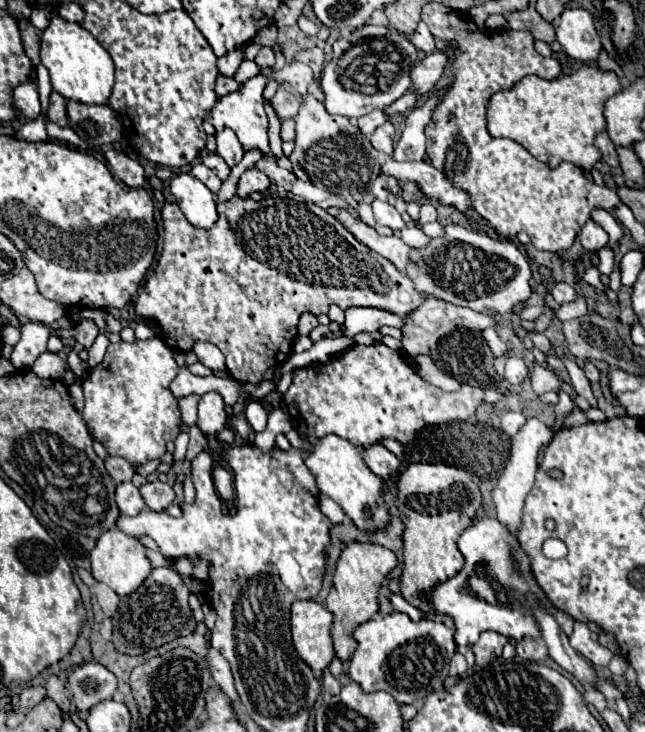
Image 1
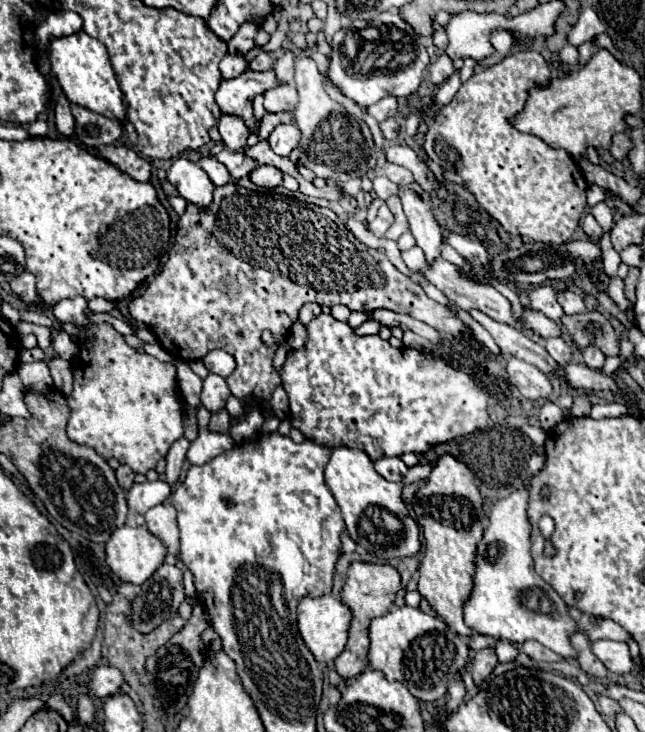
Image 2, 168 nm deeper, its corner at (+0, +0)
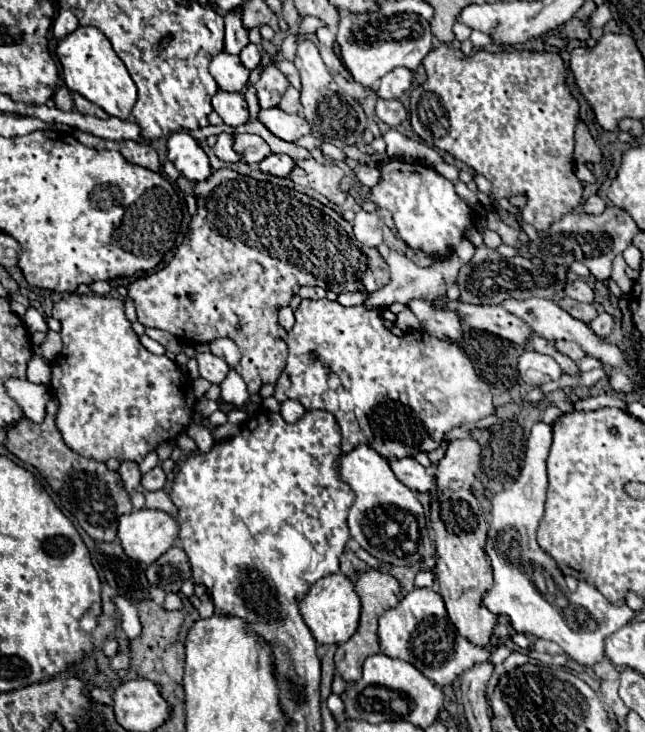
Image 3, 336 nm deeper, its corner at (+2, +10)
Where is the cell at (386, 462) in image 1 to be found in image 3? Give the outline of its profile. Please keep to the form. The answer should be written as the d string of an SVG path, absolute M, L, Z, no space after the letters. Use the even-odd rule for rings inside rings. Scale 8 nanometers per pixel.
M402 458L390 464L402 484L418 492L436 492L436 476L414 458Z

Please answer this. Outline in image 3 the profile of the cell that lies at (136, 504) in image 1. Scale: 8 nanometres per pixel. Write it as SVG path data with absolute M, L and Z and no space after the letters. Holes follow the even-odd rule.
M160 466L152 468L148 474L142 476L142 488L144 490L160 490L160 488L164 488L164 484L166 484L166 474Z

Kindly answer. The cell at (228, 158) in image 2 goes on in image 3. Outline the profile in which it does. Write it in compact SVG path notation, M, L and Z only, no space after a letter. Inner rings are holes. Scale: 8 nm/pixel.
M236 134L238 138L238 152L242 158L254 166L260 164L266 156L270 156L270 146L256 134Z

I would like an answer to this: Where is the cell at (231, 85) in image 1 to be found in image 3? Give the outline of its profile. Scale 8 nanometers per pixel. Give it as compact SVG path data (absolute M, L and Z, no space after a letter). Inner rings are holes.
M232 8L224 16L226 22L226 38L224 38L224 50L230 54L240 54L244 46L248 46L248 30L242 24L242 8Z

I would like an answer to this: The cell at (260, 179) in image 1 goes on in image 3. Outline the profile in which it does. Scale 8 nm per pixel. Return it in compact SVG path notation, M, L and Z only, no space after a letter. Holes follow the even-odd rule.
M270 154L260 162L260 170L272 176L288 176L294 168L294 160L286 154Z

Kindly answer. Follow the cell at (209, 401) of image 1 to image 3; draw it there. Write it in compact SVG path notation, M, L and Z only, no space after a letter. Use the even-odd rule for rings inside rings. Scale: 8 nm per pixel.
M200 352L200 354L196 354L194 358L196 358L196 362L198 362L200 376L206 378L206 380L210 380L212 384L220 384L220 382L226 378L228 370L230 370L228 364L226 364L222 358L214 356L212 352Z

